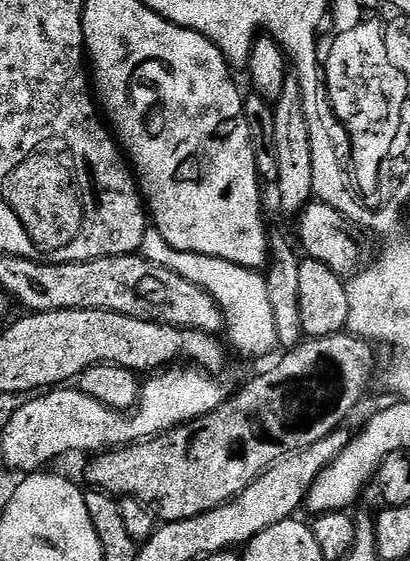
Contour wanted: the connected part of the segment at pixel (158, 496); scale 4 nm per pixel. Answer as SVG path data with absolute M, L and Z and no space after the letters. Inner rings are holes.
M351 332L301 341L299 346L285 353L288 355L277 366L246 383L236 399L225 401L214 412L155 438L97 453L89 461L93 462L88 466L87 485L120 498L136 498L164 522L177 522L210 512L246 492L246 488L274 463L302 448L310 448L310 444L318 444L318 440L341 429L345 425L344 417L363 400L372 382L372 373L376 370L376 354L372 350L375 350L373 343Z

